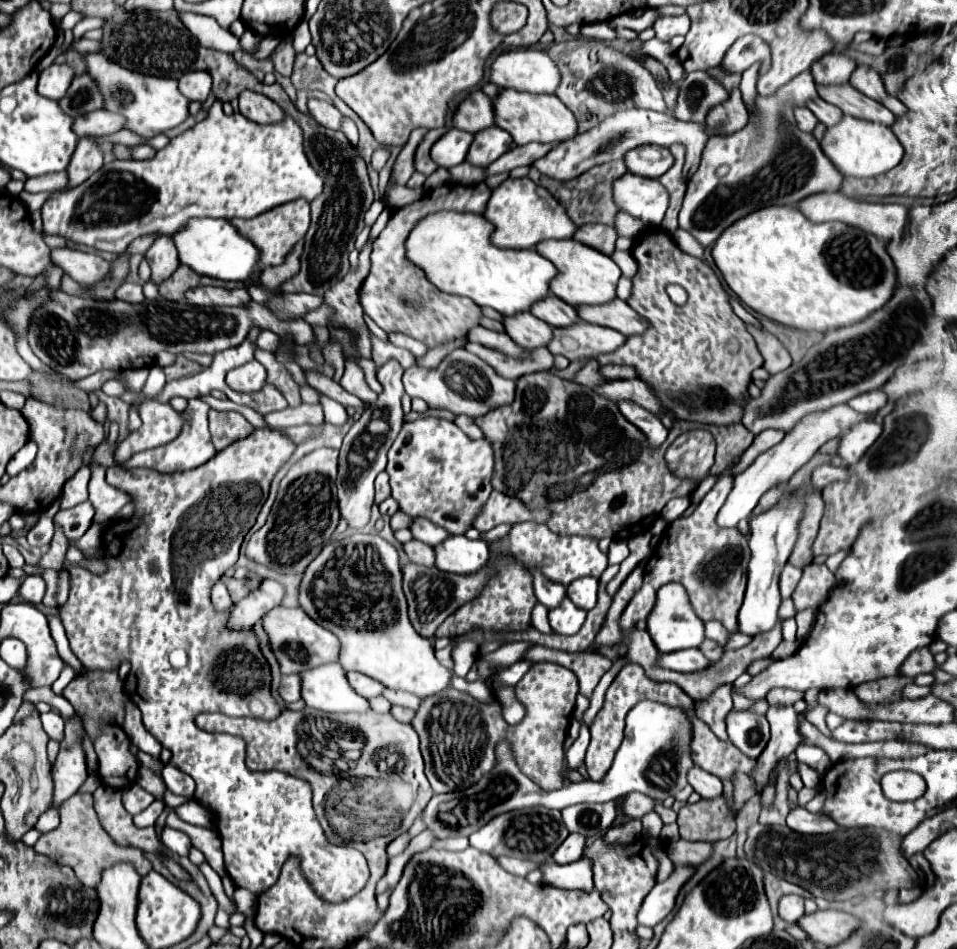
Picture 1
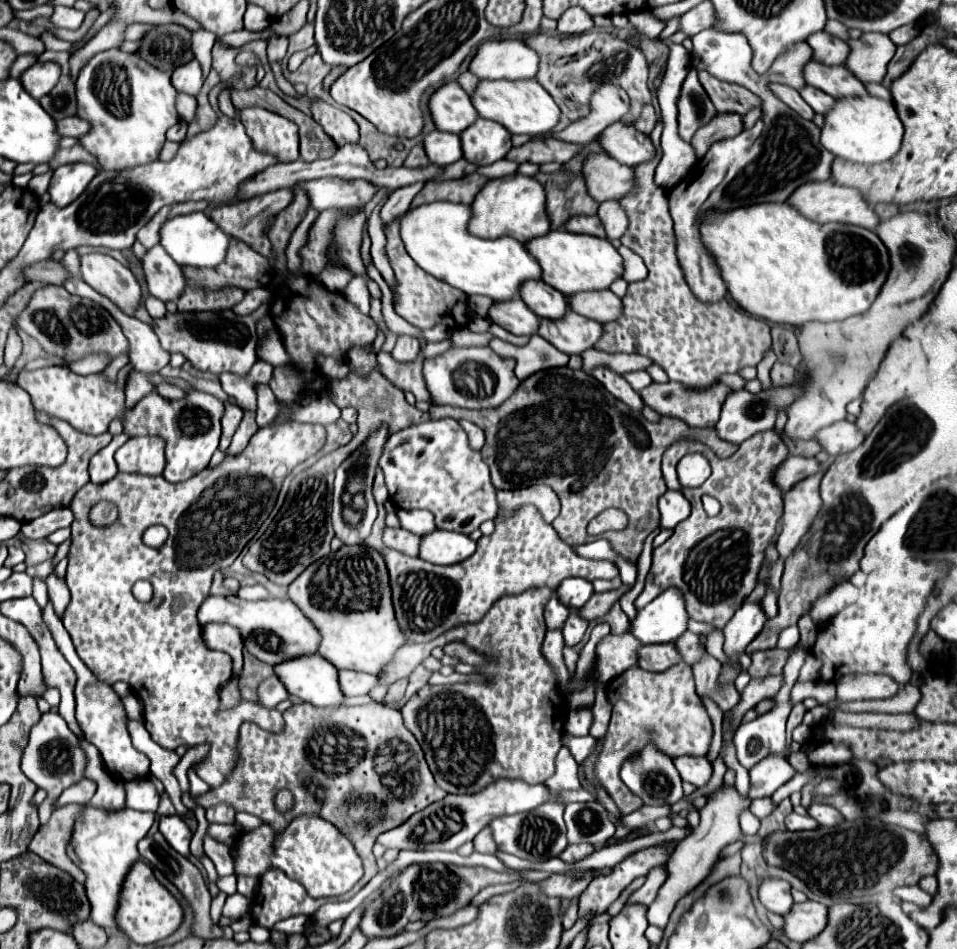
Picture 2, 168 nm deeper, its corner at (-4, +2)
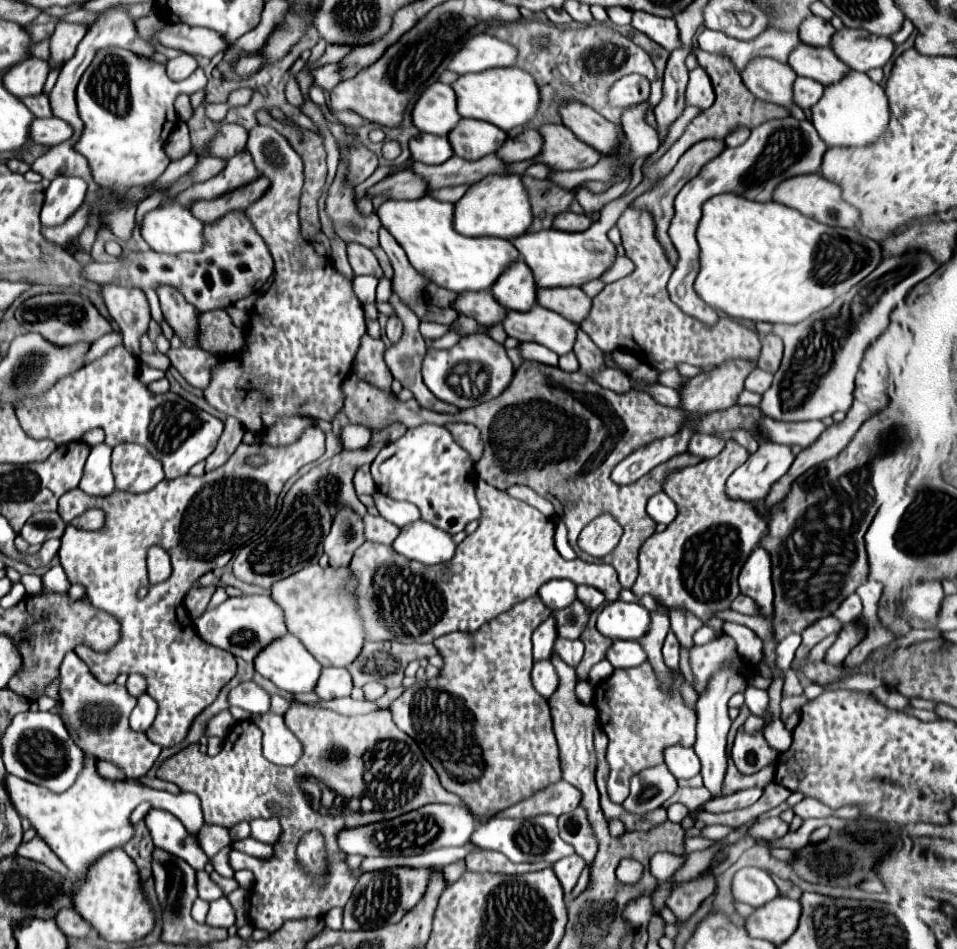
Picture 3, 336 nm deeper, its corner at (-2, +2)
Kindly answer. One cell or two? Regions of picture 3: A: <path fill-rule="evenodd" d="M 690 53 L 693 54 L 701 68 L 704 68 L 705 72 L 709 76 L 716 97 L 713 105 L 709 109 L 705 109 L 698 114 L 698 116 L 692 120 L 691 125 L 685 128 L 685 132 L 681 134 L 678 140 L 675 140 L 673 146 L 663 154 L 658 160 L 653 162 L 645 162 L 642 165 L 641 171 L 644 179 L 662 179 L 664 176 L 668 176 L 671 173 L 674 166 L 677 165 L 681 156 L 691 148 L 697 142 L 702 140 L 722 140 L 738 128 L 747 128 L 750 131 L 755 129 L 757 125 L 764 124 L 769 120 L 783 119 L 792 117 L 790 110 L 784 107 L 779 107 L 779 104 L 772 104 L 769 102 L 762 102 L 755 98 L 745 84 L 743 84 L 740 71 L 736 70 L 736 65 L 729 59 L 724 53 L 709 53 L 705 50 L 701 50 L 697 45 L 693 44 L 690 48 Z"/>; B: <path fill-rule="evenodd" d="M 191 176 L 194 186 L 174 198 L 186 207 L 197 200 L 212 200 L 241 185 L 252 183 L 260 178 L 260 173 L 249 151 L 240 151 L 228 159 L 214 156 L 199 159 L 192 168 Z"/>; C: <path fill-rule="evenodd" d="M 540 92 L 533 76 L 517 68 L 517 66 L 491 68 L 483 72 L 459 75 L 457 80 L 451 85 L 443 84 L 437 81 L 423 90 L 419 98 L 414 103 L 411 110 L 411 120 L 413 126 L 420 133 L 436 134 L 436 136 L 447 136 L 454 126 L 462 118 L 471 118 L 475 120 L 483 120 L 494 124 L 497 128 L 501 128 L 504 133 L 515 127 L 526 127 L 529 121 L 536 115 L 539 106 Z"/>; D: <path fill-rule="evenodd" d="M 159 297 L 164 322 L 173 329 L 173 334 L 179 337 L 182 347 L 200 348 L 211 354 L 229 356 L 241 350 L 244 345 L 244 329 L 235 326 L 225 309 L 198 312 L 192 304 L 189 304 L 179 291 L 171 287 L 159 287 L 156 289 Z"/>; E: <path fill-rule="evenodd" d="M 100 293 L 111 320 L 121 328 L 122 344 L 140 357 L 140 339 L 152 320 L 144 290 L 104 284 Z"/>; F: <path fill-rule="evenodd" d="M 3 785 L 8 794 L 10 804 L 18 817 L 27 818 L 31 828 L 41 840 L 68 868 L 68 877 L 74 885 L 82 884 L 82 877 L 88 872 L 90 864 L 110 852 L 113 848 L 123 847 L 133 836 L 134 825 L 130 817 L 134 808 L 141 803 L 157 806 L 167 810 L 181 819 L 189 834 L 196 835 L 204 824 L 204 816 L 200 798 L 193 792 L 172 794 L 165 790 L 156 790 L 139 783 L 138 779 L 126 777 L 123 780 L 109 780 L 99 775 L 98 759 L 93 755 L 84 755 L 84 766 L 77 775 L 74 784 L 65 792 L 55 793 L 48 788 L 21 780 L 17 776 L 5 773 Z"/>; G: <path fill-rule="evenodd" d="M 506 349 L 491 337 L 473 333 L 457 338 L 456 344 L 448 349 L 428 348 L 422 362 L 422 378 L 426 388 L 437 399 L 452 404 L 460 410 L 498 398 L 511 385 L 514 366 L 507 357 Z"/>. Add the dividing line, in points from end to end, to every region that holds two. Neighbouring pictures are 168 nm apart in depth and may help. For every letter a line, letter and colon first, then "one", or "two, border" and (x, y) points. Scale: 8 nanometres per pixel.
A: one
B: two, border (226, 159), (224, 166), (218, 172), (204, 181), (195, 183)
C: two, border (450, 85), (454, 91), (456, 111), (462, 117)
D: two, border (200, 313), (197, 317), (198, 346)
E: one
F: one
G: one

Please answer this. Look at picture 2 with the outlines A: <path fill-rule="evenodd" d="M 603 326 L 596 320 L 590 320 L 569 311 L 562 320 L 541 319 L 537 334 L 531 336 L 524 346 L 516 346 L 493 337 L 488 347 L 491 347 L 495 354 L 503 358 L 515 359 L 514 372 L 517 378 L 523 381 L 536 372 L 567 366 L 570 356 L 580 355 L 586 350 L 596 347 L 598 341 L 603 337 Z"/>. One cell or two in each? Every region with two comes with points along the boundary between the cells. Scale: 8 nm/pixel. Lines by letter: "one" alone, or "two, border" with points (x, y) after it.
A: two, border (537, 334), (553, 344), (569, 356)

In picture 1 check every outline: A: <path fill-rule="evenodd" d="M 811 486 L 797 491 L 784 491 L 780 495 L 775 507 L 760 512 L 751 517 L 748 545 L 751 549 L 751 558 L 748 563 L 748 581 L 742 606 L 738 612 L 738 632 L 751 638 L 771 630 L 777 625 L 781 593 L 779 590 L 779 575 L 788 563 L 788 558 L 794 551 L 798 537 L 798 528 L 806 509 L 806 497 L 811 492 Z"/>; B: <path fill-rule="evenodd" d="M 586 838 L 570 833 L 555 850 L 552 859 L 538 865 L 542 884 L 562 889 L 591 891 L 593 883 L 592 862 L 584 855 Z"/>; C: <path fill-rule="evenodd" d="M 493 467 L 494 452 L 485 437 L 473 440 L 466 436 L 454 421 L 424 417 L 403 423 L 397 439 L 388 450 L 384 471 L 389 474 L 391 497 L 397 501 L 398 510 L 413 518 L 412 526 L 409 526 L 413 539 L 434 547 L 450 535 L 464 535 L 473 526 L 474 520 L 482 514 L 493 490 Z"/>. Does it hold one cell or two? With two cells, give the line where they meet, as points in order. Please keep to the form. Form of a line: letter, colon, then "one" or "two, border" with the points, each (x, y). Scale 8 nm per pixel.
A: one
B: two, border (584, 855), (577, 860), (563, 864), (551, 860)
C: two, border (413, 518), (415, 516), (427, 517), (442, 527), (449, 535)

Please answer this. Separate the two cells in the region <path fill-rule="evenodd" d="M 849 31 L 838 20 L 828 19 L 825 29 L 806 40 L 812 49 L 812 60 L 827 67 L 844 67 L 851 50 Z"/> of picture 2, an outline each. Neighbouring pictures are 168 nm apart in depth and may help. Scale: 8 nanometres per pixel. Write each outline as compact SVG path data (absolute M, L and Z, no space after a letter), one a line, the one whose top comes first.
M828 19L825 27L825 33L827 35L831 35L835 37L835 39L845 41L847 43L852 40L852 38L850 38L849 31L850 28L839 23L838 20Z
M825 29L811 35L806 44L811 46L812 60L827 67L844 67L851 50L849 43L827 35Z

